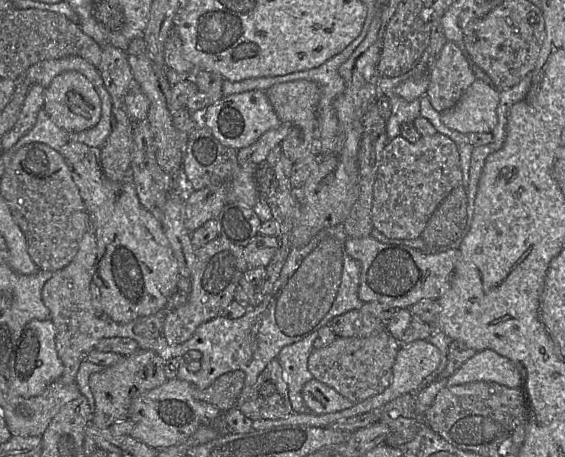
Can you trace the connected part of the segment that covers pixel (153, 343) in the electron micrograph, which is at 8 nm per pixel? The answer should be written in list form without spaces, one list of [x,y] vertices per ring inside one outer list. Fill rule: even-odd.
[[[343,223],[319,231],[308,244],[291,250],[271,294],[260,304],[248,308],[240,318],[230,319],[220,315],[200,324],[192,337],[182,344],[169,345],[163,331],[167,312],[184,304],[191,291],[191,279],[181,275],[177,290],[169,298],[165,309],[129,323],[117,323],[105,316],[103,337],[131,338],[139,344],[140,349],[151,350],[164,361],[179,358],[177,379],[190,382],[199,389],[208,388],[216,378],[234,370],[245,373],[243,389],[250,387],[266,365],[278,357],[284,346],[328,326],[334,317],[363,306],[364,302],[358,296],[360,267],[346,252],[347,239]],[[190,350],[202,354],[201,368],[195,373],[188,369],[188,361],[182,358]]]

